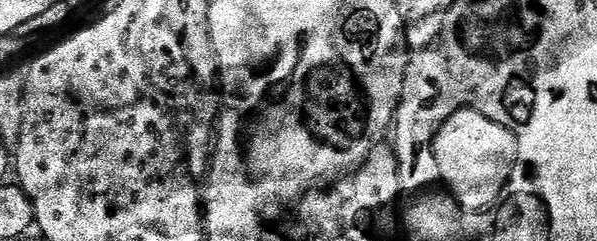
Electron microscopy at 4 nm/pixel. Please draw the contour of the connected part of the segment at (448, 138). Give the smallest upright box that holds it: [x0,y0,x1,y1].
[435,106,519,212]

